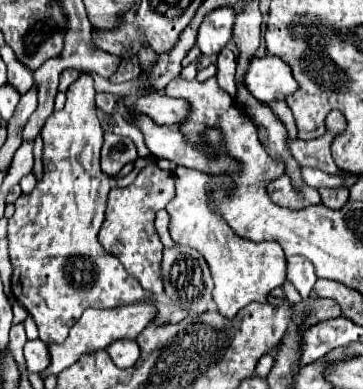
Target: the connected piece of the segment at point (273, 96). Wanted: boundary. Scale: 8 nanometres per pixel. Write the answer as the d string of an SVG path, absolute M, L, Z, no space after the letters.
M269 54L263 58L251 58L243 84L259 102L283 100L297 90L291 68L281 58Z

